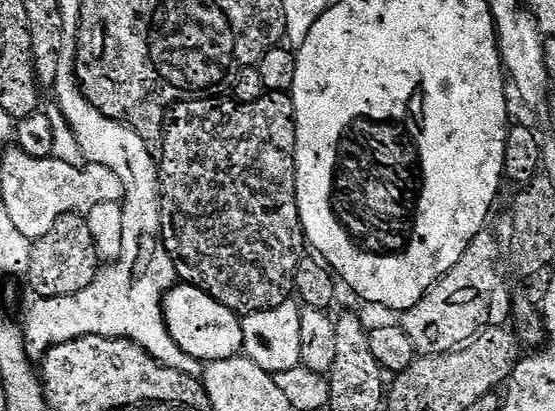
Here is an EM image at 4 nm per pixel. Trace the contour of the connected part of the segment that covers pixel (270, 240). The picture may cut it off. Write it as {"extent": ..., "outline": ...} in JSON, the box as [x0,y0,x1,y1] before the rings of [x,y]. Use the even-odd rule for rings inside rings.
{"extent":[158,92,308,314],"outline":[[[267,92],[256,102],[240,104],[233,98],[199,98],[184,100],[169,109],[166,126],[162,134],[162,158],[158,174],[158,191],[162,198],[162,240],[168,254],[178,271],[181,283],[191,284],[204,290],[216,302],[228,306],[228,310],[239,314],[263,312],[287,303],[294,292],[294,271],[302,261],[308,248],[308,241],[302,223],[300,210],[296,202],[296,122],[294,121],[294,103],[289,94],[284,92]]]}

